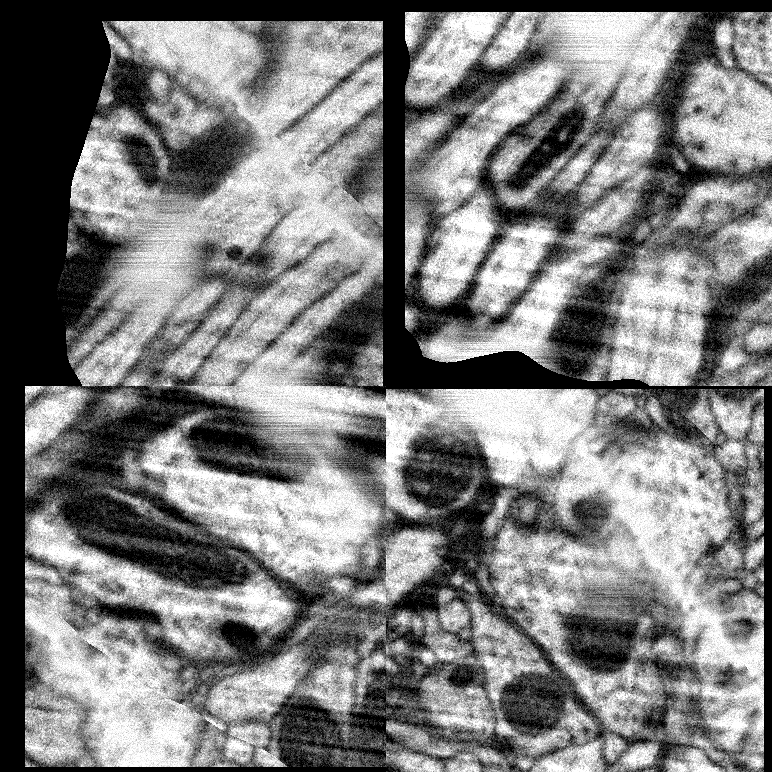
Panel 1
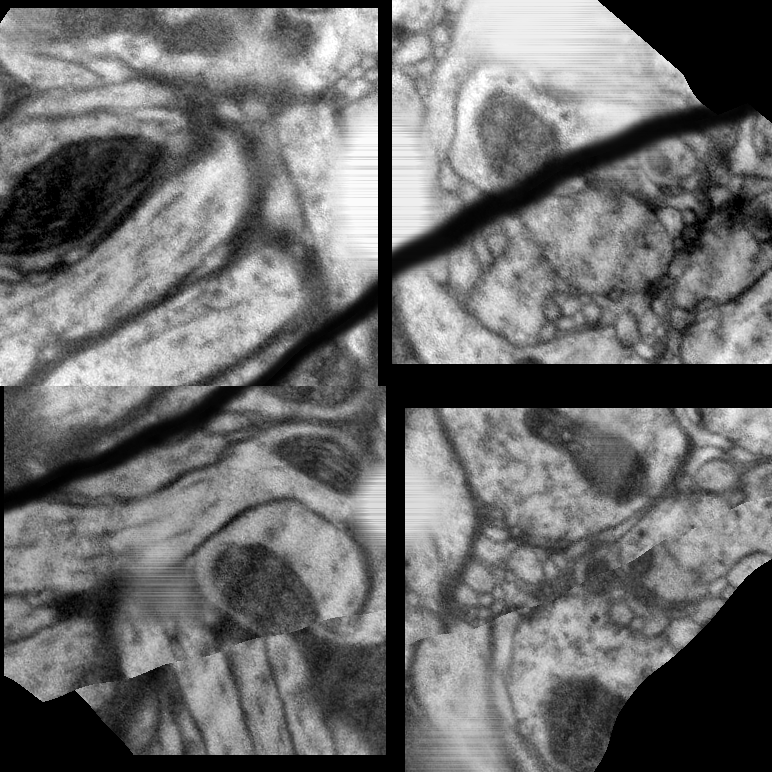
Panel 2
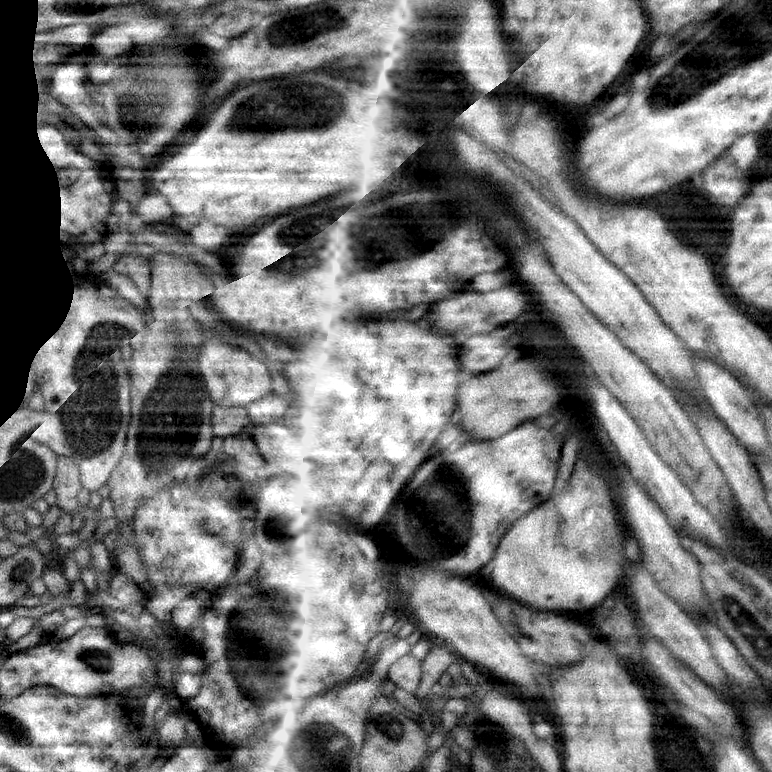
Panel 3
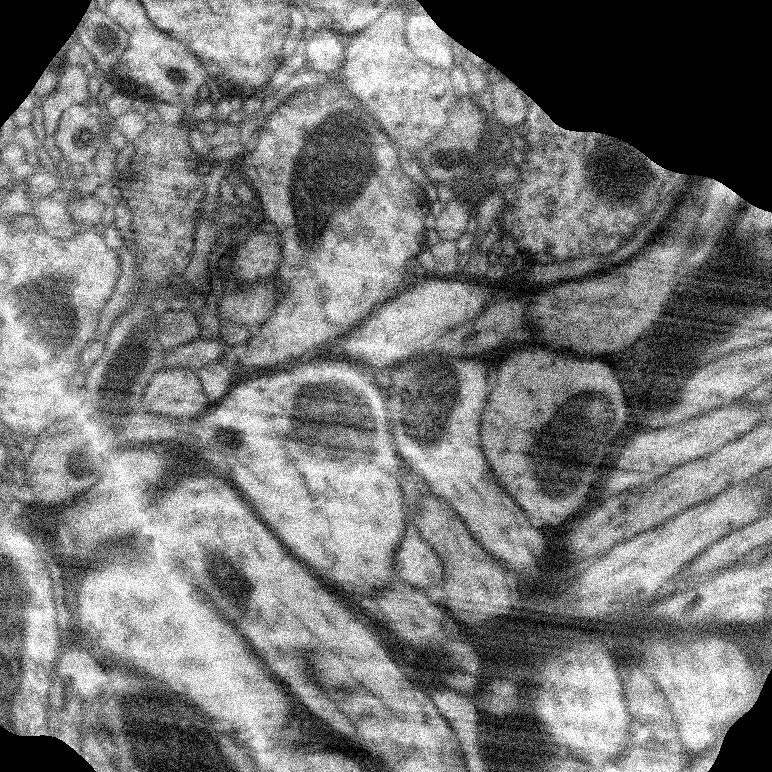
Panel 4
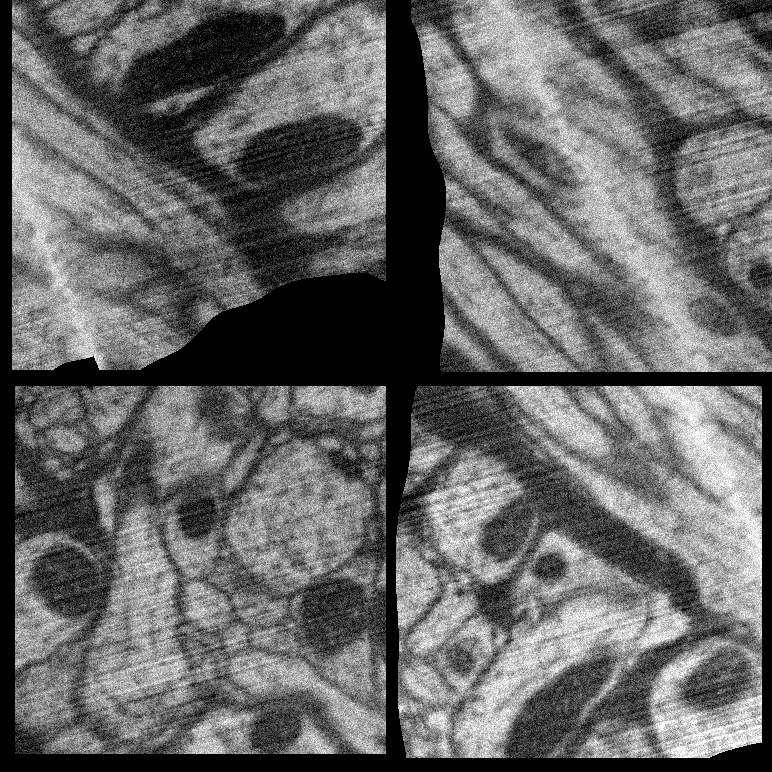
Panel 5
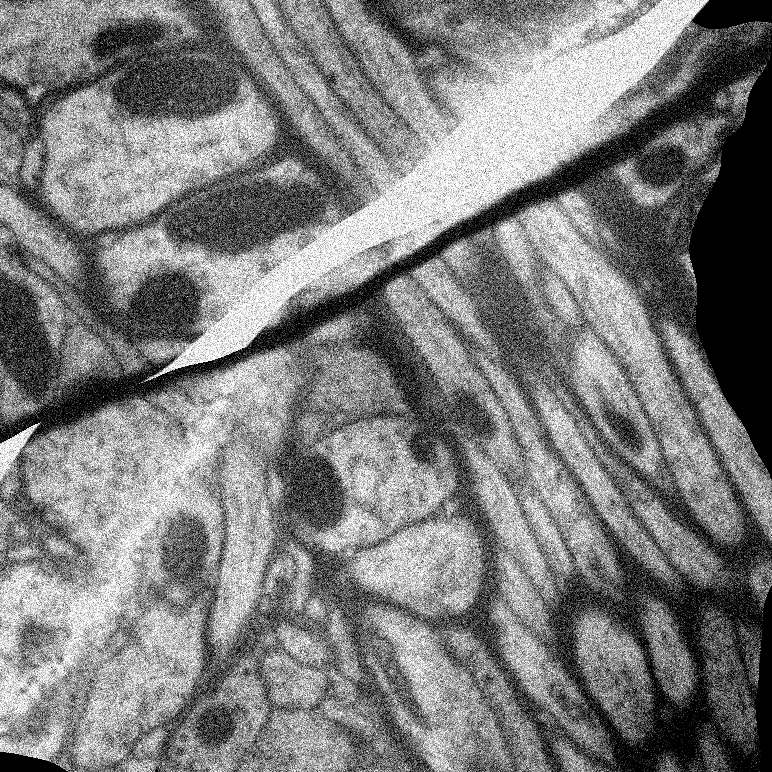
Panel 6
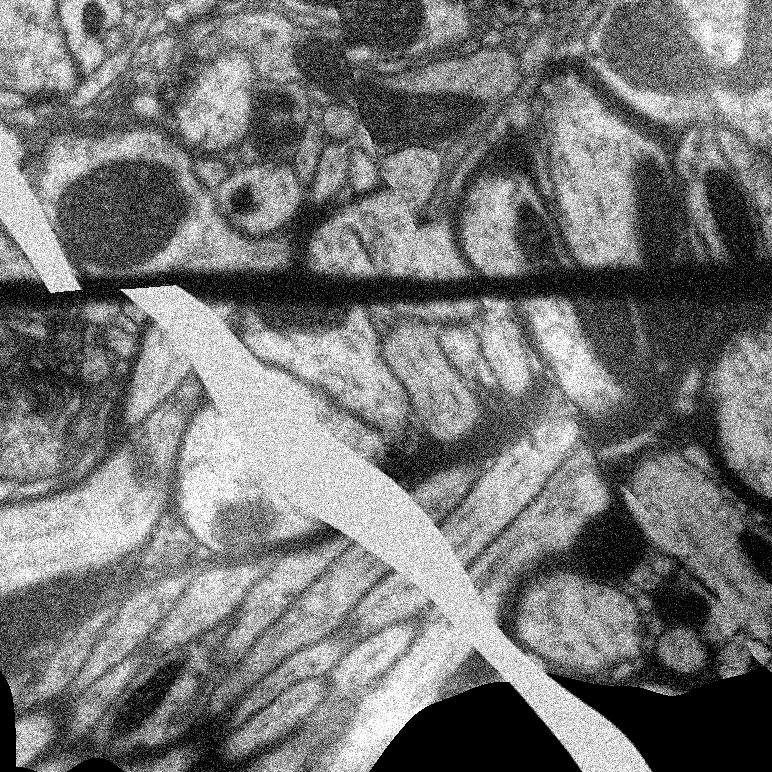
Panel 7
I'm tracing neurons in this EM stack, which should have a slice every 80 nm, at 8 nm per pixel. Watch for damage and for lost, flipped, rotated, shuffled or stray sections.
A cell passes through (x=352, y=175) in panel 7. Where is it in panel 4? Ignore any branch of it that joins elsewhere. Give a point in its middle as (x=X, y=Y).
(x=217, y=380)

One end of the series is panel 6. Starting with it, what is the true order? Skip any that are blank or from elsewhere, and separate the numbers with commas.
6, 5, 1, 3, 7, 4, 2

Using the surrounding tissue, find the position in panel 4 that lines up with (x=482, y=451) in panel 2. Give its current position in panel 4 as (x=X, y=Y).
(x=347, y=291)

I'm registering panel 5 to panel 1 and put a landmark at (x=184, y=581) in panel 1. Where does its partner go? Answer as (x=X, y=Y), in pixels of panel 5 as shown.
(x=216, y=27)

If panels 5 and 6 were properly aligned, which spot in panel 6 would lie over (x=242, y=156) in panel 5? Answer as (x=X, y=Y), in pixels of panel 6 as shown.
(x=243, y=94)

